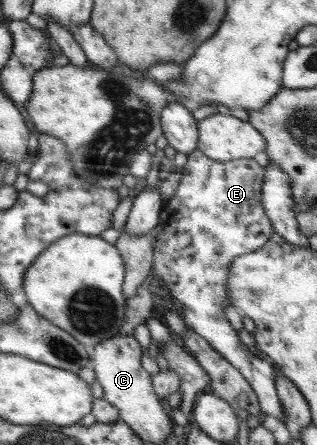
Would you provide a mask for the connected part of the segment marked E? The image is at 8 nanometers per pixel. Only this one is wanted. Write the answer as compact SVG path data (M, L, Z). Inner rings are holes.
M195 149L188 154L187 163L180 169L181 180L175 196L165 201L160 210L157 226L150 230L147 238L151 238L154 248L153 273L151 277L159 278L167 284L171 300L182 309L179 317L184 321L187 329L193 330L226 358L247 381L258 395L262 412L266 415L277 417L284 422L282 403L278 397L277 384L275 383L275 368L265 359L253 356L248 346L243 346L237 338L231 324L225 318L224 308L231 306L231 297L226 284L230 274L230 264L238 256L255 252L258 248L265 247L271 236L275 233L273 224L263 210L266 210L262 200L262 184L266 176L266 168L258 158L235 159L227 162L213 160L205 156L200 150Z

